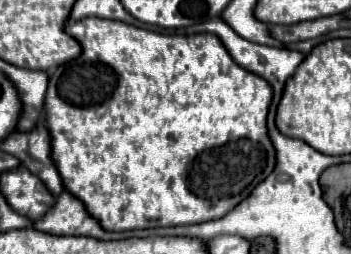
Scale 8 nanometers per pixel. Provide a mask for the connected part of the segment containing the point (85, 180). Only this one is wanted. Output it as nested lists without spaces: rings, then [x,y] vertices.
[[[87,17],[65,25],[65,31],[81,45],[81,55],[69,63],[55,67],[49,73],[49,85],[45,93],[45,121],[51,135],[51,159],[59,171],[65,191],[77,197],[87,213],[99,221],[105,231],[131,231],[151,227],[177,227],[203,223],[227,215],[237,203],[241,203],[275,167],[275,149],[267,137],[267,111],[271,103],[271,87],[259,75],[245,71],[229,57],[223,43],[209,35],[161,35],[155,31],[139,29],[121,21],[103,21]]]

